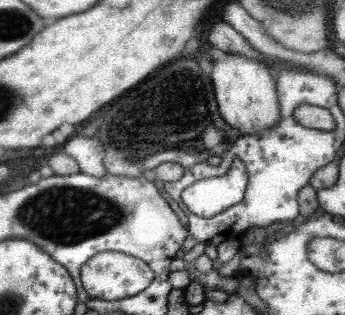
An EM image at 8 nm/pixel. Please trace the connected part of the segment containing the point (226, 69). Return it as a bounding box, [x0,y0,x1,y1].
[210,53,281,135]

